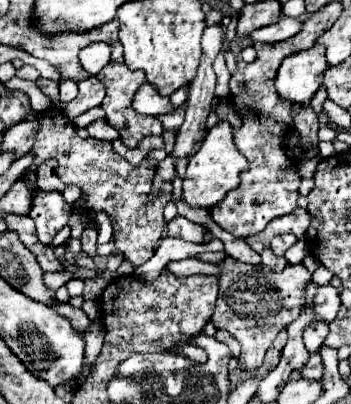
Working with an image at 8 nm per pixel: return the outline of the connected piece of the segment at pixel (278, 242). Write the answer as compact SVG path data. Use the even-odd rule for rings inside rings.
M281 234L281 236L277 236L277 238L271 240L269 248L273 250L275 256L285 256L285 252L287 252L295 242L297 242L297 238L295 238L293 234Z

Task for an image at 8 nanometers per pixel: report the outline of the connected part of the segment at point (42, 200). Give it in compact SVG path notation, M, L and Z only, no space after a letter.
M35 190L31 198L29 218L37 226L37 238L43 244L51 244L53 236L67 224L73 214L73 206L65 202L61 192Z

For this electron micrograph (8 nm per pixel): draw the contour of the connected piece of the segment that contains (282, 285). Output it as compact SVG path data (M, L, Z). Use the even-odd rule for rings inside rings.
M225 258L219 266L219 298L211 322L219 330L227 330L237 342L241 350L261 350L261 360L265 352L281 330L285 330L297 316L301 314L303 304L303 288L311 280L309 270L303 264L287 264L285 270L273 272L271 268L259 264L241 264L233 258Z

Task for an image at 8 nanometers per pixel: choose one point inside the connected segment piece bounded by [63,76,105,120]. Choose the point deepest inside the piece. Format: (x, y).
(91, 91)

